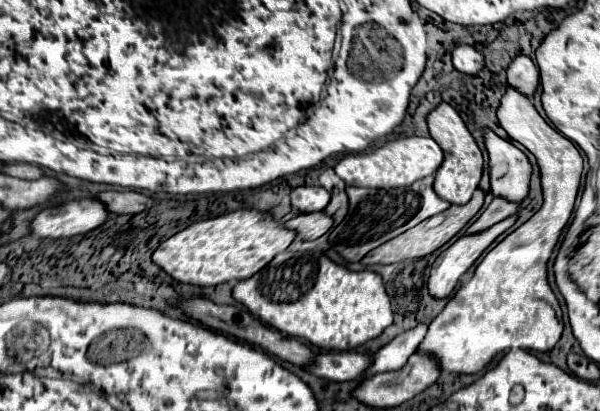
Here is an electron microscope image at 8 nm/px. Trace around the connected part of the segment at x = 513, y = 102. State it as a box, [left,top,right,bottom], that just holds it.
[416,87,582,375]

